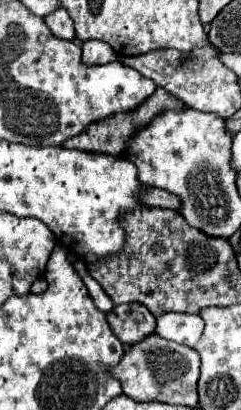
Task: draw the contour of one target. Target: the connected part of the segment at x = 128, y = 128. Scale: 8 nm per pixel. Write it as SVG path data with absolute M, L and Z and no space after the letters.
M157 87L157 91L155 91L147 101L143 101L135 111L131 111L131 113L117 113L117 115L113 115L113 117L107 117L107 119L103 119L103 121L97 121L97 123L89 125L81 135L67 139L67 141L63 143L63 147L69 147L69 149L83 149L83 151L95 151L95 153L107 153L107 155L121 155L121 153L127 149L129 139L131 139L137 131L145 129L145 125L149 125L159 113L169 111L169 109L187 109L187 105L185 105L181 99L177 99L175 95L167 93L163 87Z

